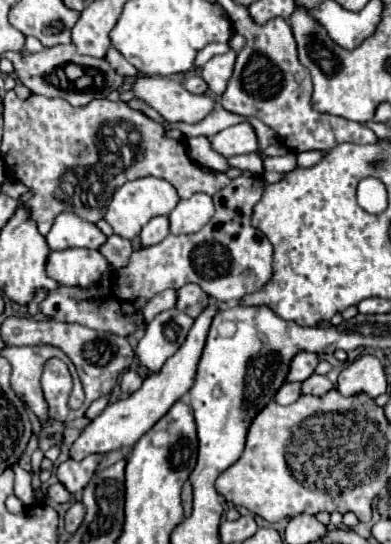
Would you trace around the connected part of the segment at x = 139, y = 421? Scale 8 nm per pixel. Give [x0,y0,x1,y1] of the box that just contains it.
[70,302,220,460]

